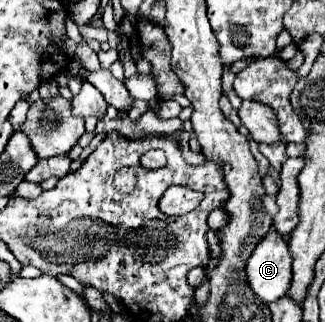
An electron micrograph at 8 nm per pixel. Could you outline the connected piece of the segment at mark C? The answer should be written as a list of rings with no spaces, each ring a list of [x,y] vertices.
[[[270,229],[270,233],[256,245],[246,265],[248,283],[252,291],[264,301],[272,303],[286,295],[292,277],[292,257],[286,239]]]

